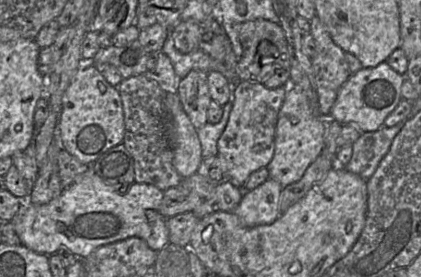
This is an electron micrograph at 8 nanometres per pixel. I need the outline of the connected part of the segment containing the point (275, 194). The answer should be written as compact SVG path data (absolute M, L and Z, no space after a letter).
M268 178L257 188L244 191L233 213L248 227L269 225L280 216L280 195L283 187Z

